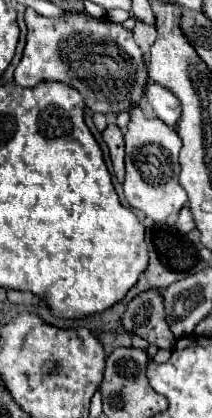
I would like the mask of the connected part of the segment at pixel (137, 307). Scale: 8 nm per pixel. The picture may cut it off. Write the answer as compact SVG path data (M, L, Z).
M146 290L128 304L122 326L162 350L172 350L176 342L168 324L164 324L162 296L156 290Z

